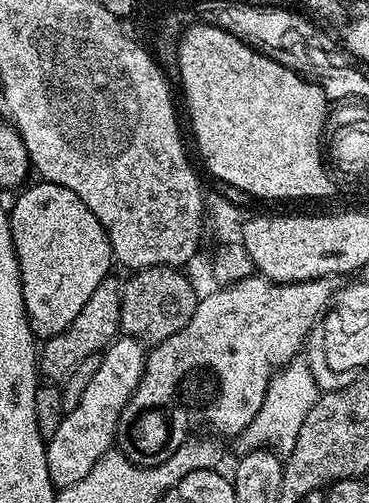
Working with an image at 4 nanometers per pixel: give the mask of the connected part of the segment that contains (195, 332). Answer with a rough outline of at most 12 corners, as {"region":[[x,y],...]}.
{"region":[[241,276],[148,351],[170,455],[197,422],[242,434],[302,353],[331,278]]}

